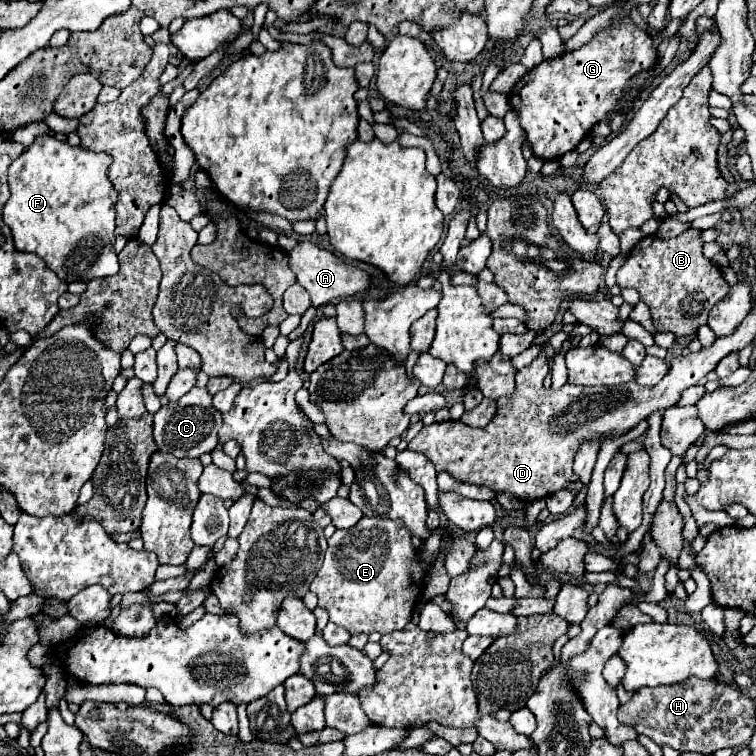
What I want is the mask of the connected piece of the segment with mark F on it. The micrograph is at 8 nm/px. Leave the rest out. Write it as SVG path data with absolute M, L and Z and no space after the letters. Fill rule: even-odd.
M38 135L34 143L8 169L10 199L4 205L4 223L10 227L14 247L18 251L36 253L48 269L62 281L92 281L118 273L118 257L114 253L114 217L116 217L116 189L108 179L112 157L94 153L84 147L72 147L50 135Z

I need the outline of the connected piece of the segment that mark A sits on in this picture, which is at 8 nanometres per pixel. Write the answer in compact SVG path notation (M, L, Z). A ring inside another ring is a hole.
M302 241L298 243L294 249L288 251L288 261L290 261L290 269L296 275L296 283L300 283L312 297L310 307L320 307L326 305L334 299L342 299L342 297L350 297L358 291L368 289L370 285L370 275L364 273L362 269L344 263L340 257L336 257L334 253L320 249L318 245L310 243L310 241Z

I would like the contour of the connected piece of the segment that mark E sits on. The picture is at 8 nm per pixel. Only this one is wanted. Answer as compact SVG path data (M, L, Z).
M362 517L354 527L338 529L328 539L324 565L310 591L318 595L318 605L328 611L330 621L350 635L374 631L384 635L410 621L414 603L422 595L424 573L420 551L412 547L410 531L402 521Z

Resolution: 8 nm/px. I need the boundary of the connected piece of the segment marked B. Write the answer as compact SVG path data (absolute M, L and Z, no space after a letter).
M686 231L674 239L644 237L618 269L616 281L620 287L632 287L640 293L640 301L650 307L656 331L670 331L676 337L694 335L700 325L706 325L710 309L730 291L720 269L702 255L700 231Z

